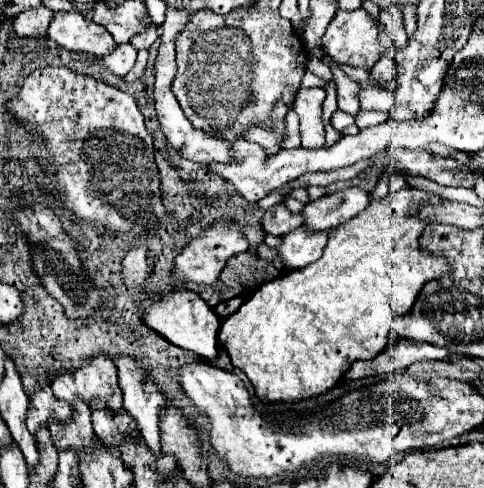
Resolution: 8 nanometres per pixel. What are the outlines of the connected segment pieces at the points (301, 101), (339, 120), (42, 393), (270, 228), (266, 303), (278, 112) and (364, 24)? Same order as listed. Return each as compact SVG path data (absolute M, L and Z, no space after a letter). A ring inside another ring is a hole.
M300 89L294 99L294 111L300 117L301 146L305 149L322 148L325 143L325 128L322 122L324 89Z
M338 109L338 111L332 115L332 127L334 127L336 131L342 131L344 127L354 125L354 119L356 119L356 115L350 115L350 113L344 113L344 111Z
M42 383L42 387L30 397L28 403L28 429L34 435L36 429L40 425L48 425L50 417L56 417L58 421L66 421L72 415L72 407L64 405L64 401L56 401L56 397L52 397L52 389L48 383Z
M284 203L280 205L274 205L270 207L266 213L264 213L264 219L262 219L262 229L270 235L284 235L284 233L290 233L292 229L300 227L302 225L302 213L290 213L288 207Z
M402 189L390 193L382 201L372 201L364 213L330 231L328 245L316 263L288 271L286 275L260 285L260 289L242 303L238 313L222 321L218 343L228 351L232 365L246 373L260 401L298 403L312 399L332 389L354 361L374 359L386 349L392 319L412 309L416 295L426 281L438 279L448 271L444 259L420 253L418 239L428 223L416 219L412 213L418 211L424 199L430 199L430 193Z
M280 101L280 105L272 109L268 125L252 125L252 129L244 133L244 139L262 145L268 155L276 153L280 149L280 141L284 139L284 113L288 113L288 109L284 109L284 101Z
M356 9L356 11L338 11L334 15L334 19L330 21L324 37L322 37L322 49L326 55L330 55L336 63L346 63L352 67L360 67L370 71L372 65L380 59L380 55L392 45L386 27L370 17L364 9Z

